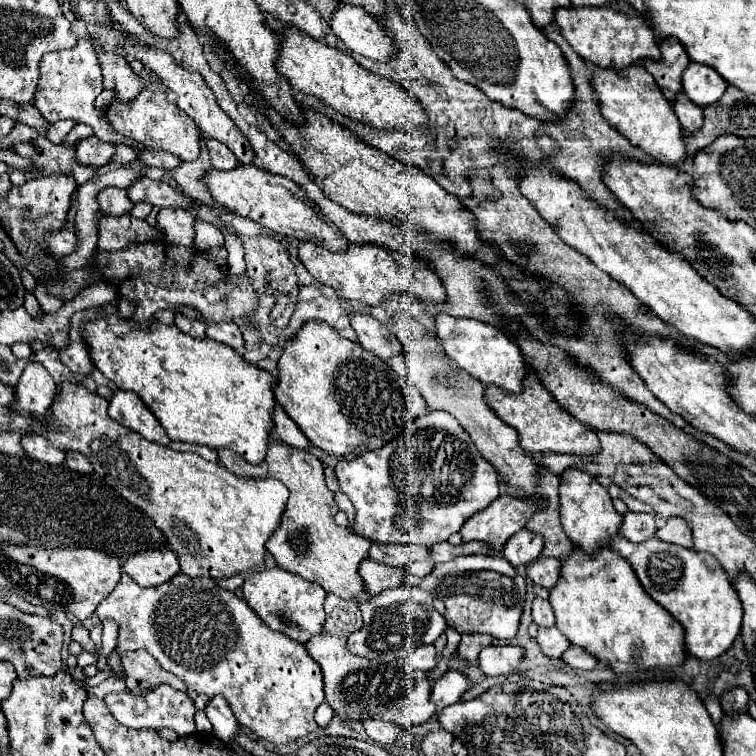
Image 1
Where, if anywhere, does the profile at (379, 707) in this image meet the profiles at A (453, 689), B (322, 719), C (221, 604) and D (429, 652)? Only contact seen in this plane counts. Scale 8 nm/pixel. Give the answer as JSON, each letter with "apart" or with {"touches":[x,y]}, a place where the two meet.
{"A":{"touches":[430,698]},"B":{"touches":[330,705]},"C":{"touches":[320,669]},"D":{"touches":[417,669]}}

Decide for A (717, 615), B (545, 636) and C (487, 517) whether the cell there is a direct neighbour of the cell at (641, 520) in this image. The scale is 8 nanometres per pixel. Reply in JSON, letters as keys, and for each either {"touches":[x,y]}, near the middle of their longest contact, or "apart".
{"A":{"touches":[632,541]},"B":"apart","C":"apart"}

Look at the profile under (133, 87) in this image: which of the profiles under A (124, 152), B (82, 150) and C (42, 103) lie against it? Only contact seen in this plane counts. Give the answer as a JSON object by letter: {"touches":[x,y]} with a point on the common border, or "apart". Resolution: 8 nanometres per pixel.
{"A":"apart","B":"apart","C":{"touches":[100,68]}}

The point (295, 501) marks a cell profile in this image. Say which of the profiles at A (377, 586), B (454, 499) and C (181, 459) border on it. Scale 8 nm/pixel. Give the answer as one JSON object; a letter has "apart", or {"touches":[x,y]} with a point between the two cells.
{"A":{"touches":[362,577]},"B":{"touches":[361,535]},"C":{"touches":[262,479]}}

